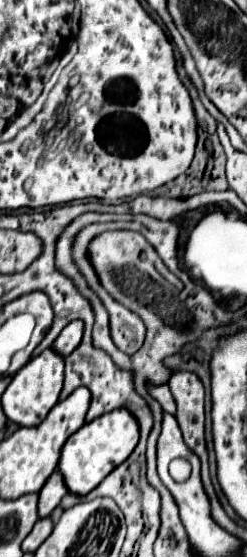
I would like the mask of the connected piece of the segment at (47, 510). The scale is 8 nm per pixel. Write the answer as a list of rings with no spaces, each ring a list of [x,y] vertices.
[[[55,471],[53,477],[49,477],[49,481],[39,491],[39,515],[41,517],[51,515],[51,511],[61,503],[61,499],[63,499],[65,493],[67,493],[65,479],[61,477],[59,471]]]

